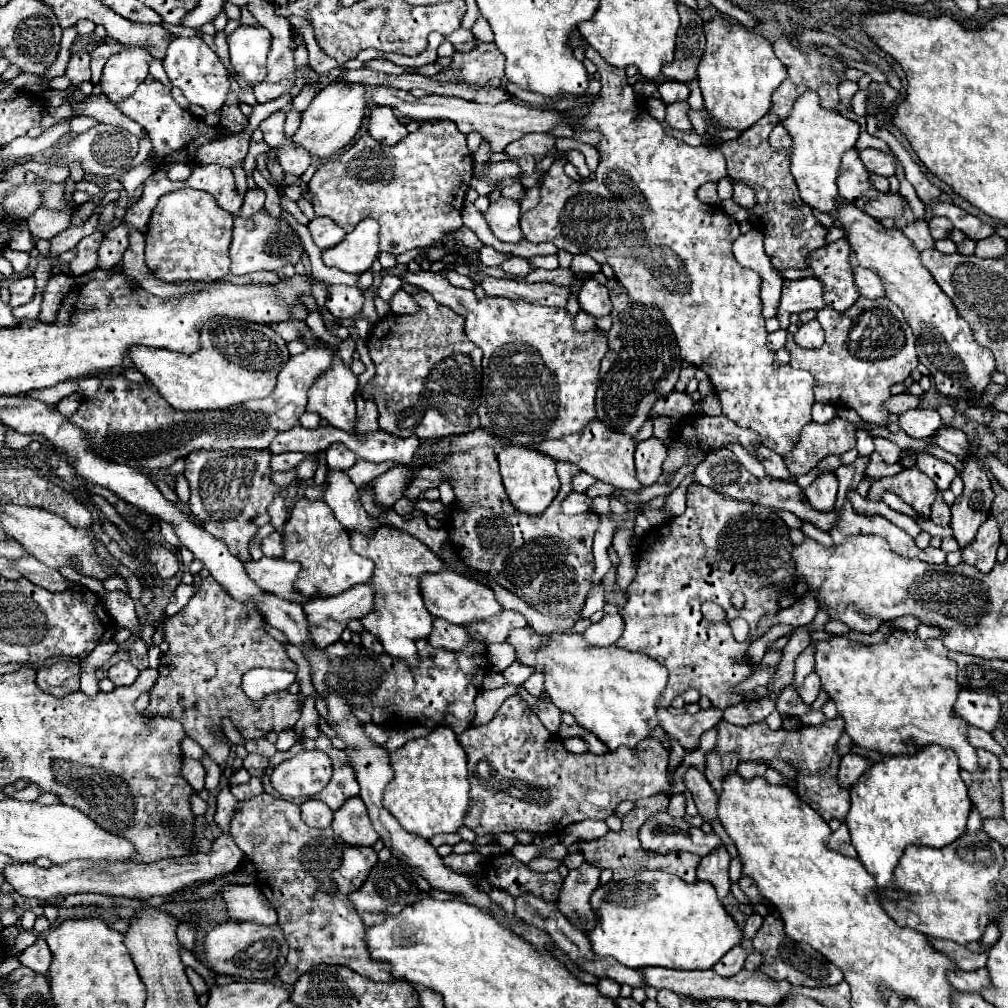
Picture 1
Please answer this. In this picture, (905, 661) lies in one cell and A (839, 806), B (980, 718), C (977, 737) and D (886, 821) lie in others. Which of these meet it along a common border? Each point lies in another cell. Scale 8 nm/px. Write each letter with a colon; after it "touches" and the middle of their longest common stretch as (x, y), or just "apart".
A: touches (843, 722)
B: touches (955, 714)
C: touches (967, 738)
D: touches (945, 748)

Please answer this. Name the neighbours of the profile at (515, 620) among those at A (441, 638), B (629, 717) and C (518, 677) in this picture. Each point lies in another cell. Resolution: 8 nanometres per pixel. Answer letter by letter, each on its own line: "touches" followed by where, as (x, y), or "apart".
A: touches (469, 633)
B: touches (512, 631)
C: apart

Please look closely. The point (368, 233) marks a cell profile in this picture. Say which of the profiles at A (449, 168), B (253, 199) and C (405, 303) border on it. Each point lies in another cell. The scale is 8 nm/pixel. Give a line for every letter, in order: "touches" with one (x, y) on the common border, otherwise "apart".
A: touches (378, 229)
B: apart
C: apart

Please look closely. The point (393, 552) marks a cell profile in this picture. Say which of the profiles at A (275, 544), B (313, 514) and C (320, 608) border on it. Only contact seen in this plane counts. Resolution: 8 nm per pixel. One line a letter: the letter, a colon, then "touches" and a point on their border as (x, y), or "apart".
A: apart
B: touches (362, 556)
C: touches (373, 600)

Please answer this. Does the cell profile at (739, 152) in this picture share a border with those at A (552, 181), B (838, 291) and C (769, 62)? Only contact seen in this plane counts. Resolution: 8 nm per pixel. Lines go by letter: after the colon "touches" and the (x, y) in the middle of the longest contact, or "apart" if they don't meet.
A: touches (724, 159)
B: touches (812, 252)
C: touches (757, 121)

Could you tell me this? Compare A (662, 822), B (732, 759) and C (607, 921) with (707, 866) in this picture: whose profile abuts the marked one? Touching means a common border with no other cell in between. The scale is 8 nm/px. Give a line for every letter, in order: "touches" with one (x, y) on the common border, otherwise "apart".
A: touches (710, 852)
B: apart
C: touches (712, 885)

